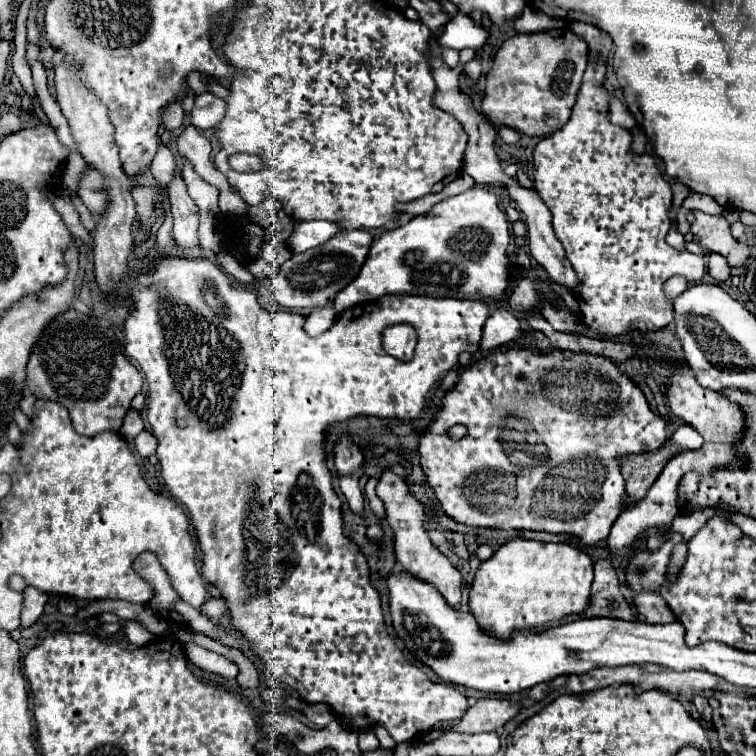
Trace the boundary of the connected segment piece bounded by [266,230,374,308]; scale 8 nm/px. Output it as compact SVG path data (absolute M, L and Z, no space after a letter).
M340 230L330 242L302 254L294 254L282 264L280 272L266 282L272 296L284 308L316 308L326 306L342 288L346 288L362 268L366 254L372 244L372 234L368 230Z

